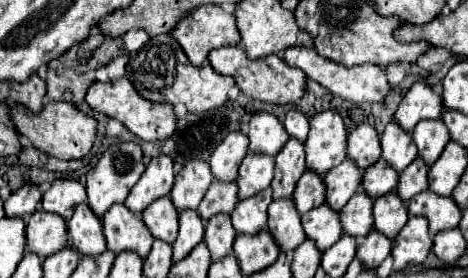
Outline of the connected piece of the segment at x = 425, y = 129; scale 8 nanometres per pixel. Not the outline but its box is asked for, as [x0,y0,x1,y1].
[412,118,450,166]

